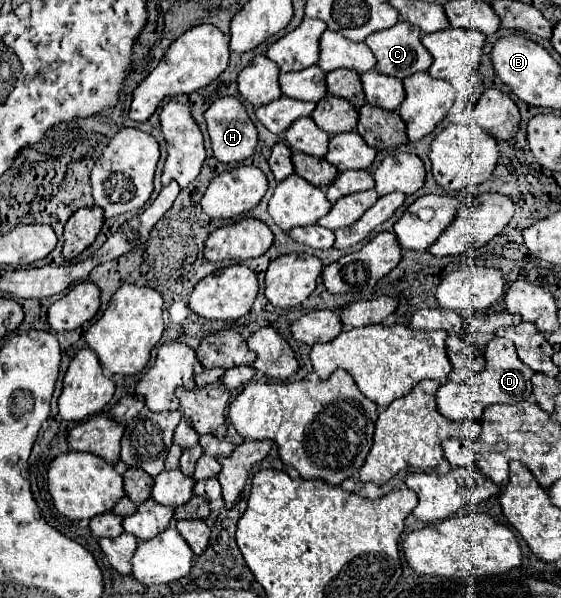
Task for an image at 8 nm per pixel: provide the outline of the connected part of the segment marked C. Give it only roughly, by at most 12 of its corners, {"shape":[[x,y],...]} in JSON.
{"shape":[[398,21],[368,35],[376,69],[398,79],[426,71],[420,29]]}

